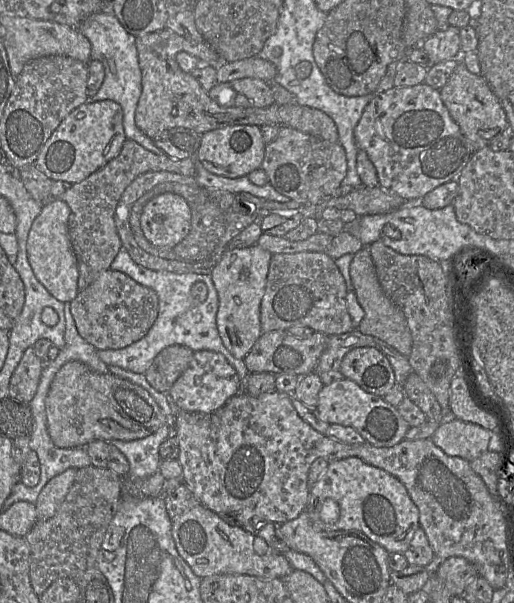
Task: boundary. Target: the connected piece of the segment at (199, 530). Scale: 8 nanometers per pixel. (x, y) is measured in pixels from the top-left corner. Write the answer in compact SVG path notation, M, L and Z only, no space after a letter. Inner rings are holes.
M197 505L172 521L172 536L180 556L200 578L218 574L250 575L263 579L284 578L293 571L288 559L279 552L269 552L258 542L258 547L265 550L259 554L255 549L256 536L230 525L215 512L203 505Z

